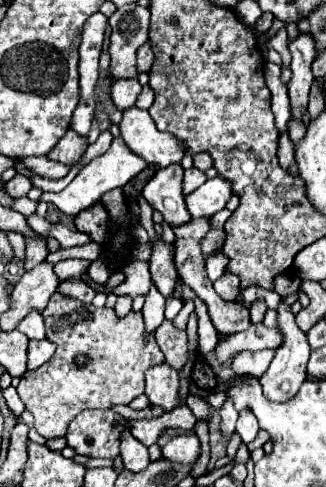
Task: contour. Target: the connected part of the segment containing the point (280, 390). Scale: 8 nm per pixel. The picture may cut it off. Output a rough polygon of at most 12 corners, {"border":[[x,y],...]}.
{"border":[[290,305],[276,309],[284,339],[260,377],[264,395],[284,403],[306,381],[310,347]]}

